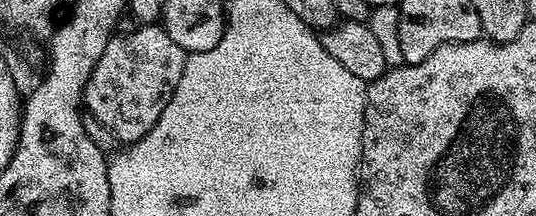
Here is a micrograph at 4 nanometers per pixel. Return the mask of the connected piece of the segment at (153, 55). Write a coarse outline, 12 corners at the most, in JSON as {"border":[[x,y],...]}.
{"border":[[161,25],[111,37],[84,106],[119,143],[168,108],[188,57]]}

